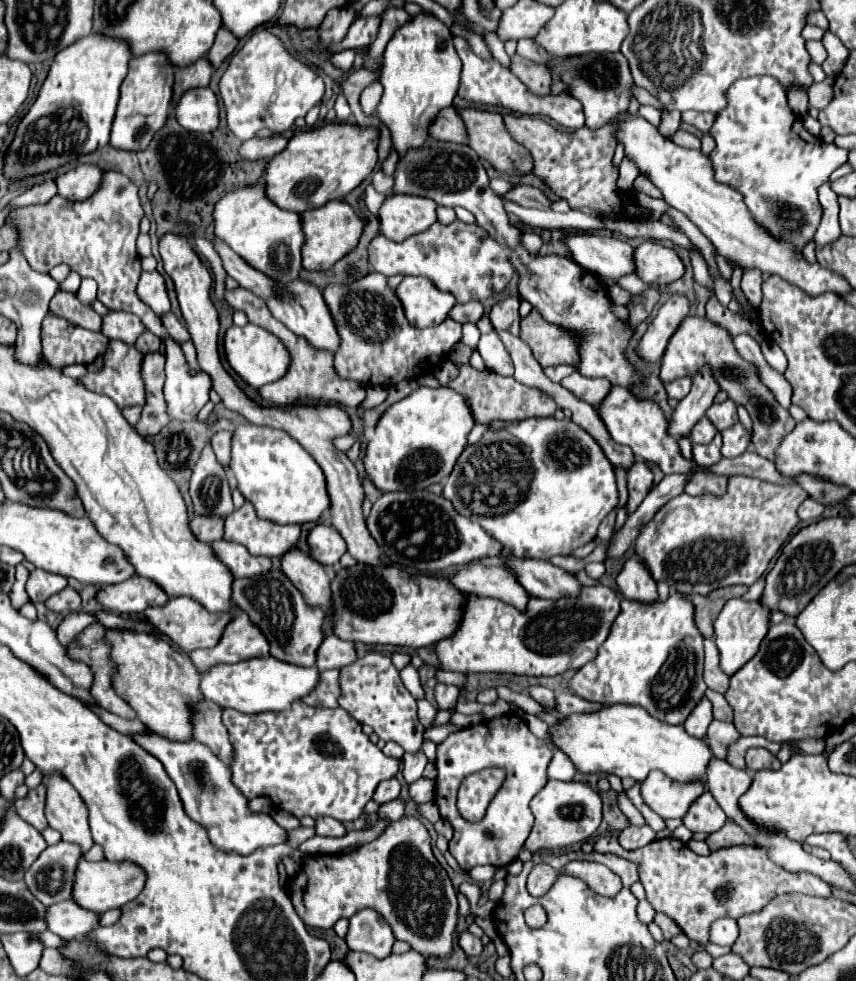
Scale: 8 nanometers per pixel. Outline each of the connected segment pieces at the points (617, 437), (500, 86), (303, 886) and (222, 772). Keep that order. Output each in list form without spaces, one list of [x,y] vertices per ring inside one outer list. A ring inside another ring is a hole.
[[[612,387],[608,397],[598,405],[596,413],[600,415],[602,423],[606,425],[610,437],[618,445],[626,445],[632,449],[634,457],[642,457],[644,461],[656,463],[664,475],[672,473],[688,473],[688,469],[698,467],[694,461],[686,461],[678,451],[678,441],[672,441],[672,437],[666,435],[668,421],[662,415],[662,409],[654,401],[642,401],[636,395],[632,395],[628,389]]]
[[[454,37],[454,47],[458,51],[458,57],[464,63],[462,85],[458,89],[458,95],[462,99],[472,101],[472,103],[484,103],[484,105],[500,105],[514,113],[522,113],[522,115],[530,115],[530,117],[540,117],[540,119],[548,117],[566,129],[580,129],[580,125],[584,125],[582,105],[574,97],[568,97],[568,95],[564,95],[564,97],[546,95],[544,97],[544,95],[532,93],[510,69],[504,69],[496,59],[476,57],[464,37]]]
[[[402,817],[376,841],[352,853],[310,853],[286,889],[296,913],[310,927],[330,929],[340,917],[374,909],[390,925],[396,941],[408,943],[424,957],[446,957],[452,953],[458,901],[452,883],[440,883],[440,875],[444,871],[432,855],[426,827],[418,817]]]
[[[150,729],[144,733],[132,735],[144,751],[152,753],[164,765],[166,773],[174,781],[178,795],[182,799],[184,811],[190,819],[204,825],[208,829],[208,837],[212,845],[218,849],[228,849],[234,853],[252,853],[252,849],[268,847],[284,843],[286,831],[270,817],[270,815],[254,815],[248,809],[246,799],[230,781],[230,767],[224,765],[204,743],[196,739],[190,741],[172,741],[164,735],[158,735]]]

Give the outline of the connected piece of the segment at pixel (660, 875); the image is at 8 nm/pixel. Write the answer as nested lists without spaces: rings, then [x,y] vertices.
[[[604,835],[594,843],[598,853],[616,853],[624,859],[636,861],[640,867],[640,883],[646,889],[646,899],[656,913],[664,913],[676,921],[690,941],[708,943],[710,925],[720,917],[740,919],[764,909],[780,893],[804,893],[814,897],[830,897],[830,887],[812,873],[790,873],[772,863],[766,849],[734,847],[720,849],[708,857],[700,857],[682,841],[670,837],[652,841],[642,849],[626,851],[618,845],[616,835]]]

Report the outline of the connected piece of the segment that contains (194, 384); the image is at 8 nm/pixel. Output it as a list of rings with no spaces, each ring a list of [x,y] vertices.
[[[172,339],[164,341],[166,347],[166,385],[164,395],[168,413],[178,421],[196,419],[198,411],[208,403],[212,379],[208,373],[192,373],[180,345]]]

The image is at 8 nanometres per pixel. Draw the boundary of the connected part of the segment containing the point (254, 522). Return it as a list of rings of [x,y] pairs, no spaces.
[[[244,503],[240,509],[226,517],[226,541],[244,545],[252,555],[264,557],[282,557],[292,549],[300,539],[300,525],[278,525],[266,519],[260,519],[250,503]]]

